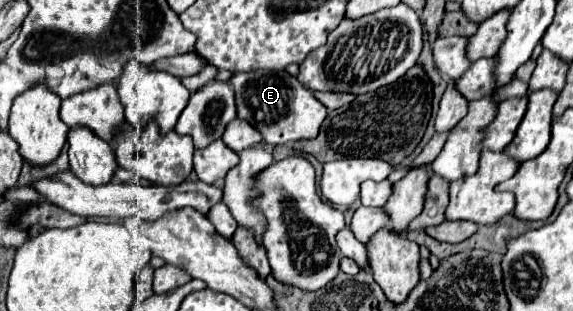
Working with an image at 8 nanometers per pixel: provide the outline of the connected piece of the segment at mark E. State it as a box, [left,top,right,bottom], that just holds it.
[233,71,327,145]

